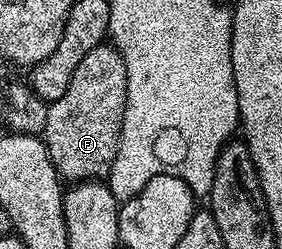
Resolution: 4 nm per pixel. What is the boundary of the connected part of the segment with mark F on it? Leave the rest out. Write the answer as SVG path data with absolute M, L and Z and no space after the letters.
M111 43L94 46L94 50L78 62L66 94L48 104L42 133L61 181L83 182L107 177L118 154L127 89L126 62L122 62L122 54Z

